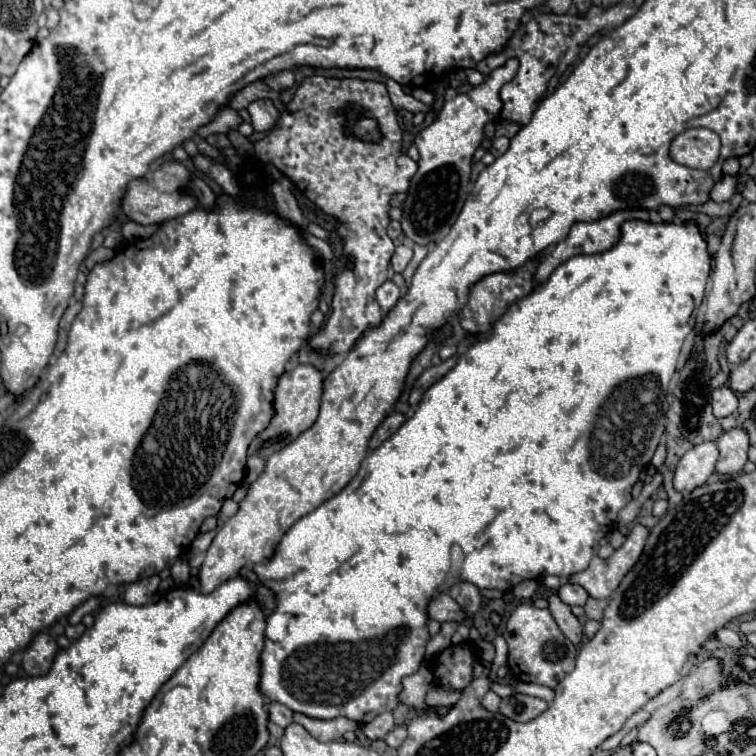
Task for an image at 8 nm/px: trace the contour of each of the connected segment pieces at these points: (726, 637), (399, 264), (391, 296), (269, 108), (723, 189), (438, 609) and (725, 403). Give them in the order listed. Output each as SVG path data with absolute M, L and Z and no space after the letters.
M728 627L718 629L718 631L716 631L716 637L718 637L720 643L726 645L726 647L732 647L732 649L742 649L742 647L744 647L742 637L740 637L734 629L728 629Z
M398 245L396 251L394 251L394 255L392 255L392 267L394 267L394 271L402 273L410 259L412 259L412 249L406 247L406 245Z
M384 281L378 289L376 289L376 301L380 305L380 309L384 313L388 313L388 309L392 309L392 305L400 299L400 289L394 281Z
M254 101L248 111L252 117L254 131L270 131L280 119L280 111L272 105L272 101Z
M724 175L722 181L718 181L710 193L712 201L728 201L736 193L736 177Z
M442 593L442 597L436 597L436 601L430 603L428 615L430 619L436 619L440 623L446 623L446 621L464 623L468 619L468 613L448 593Z
M720 387L712 393L712 409L716 417L726 417L732 415L738 409L738 397L730 387Z

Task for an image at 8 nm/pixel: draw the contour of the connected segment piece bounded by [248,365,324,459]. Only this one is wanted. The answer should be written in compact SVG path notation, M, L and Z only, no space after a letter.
M296 365L292 371L284 371L278 377L276 389L274 389L274 417L270 419L270 425L258 433L248 447L248 455L258 455L258 457L270 457L272 453L276 453L278 449L286 447L292 439L296 439L304 429L308 429L316 417L318 417L318 409L320 409L320 393L322 393L322 375L318 369L314 369L312 365Z

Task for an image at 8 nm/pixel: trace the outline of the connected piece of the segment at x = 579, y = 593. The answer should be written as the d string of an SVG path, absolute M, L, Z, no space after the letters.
M564 583L558 589L558 595L560 595L560 601L566 605L584 605L588 599L586 589L580 585L574 585L574 583Z

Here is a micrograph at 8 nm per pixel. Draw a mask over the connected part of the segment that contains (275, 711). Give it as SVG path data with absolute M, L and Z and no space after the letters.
M270 703L270 721L276 723L278 727L286 729L292 723L292 711L286 705L280 703Z

